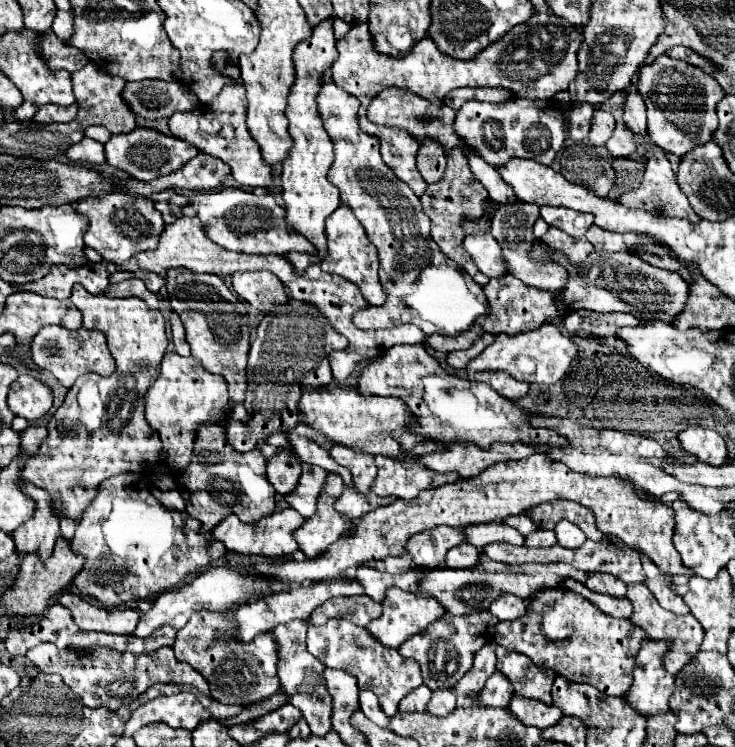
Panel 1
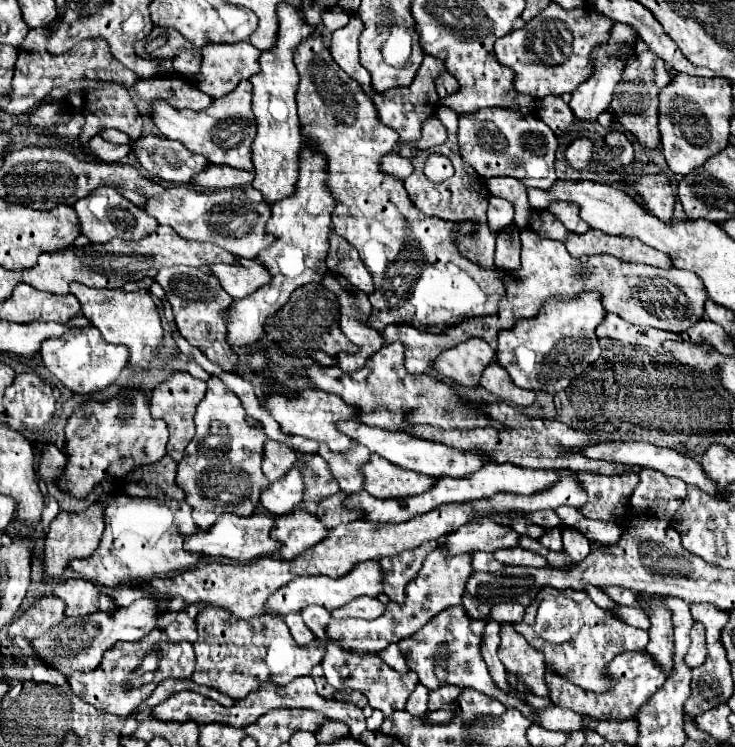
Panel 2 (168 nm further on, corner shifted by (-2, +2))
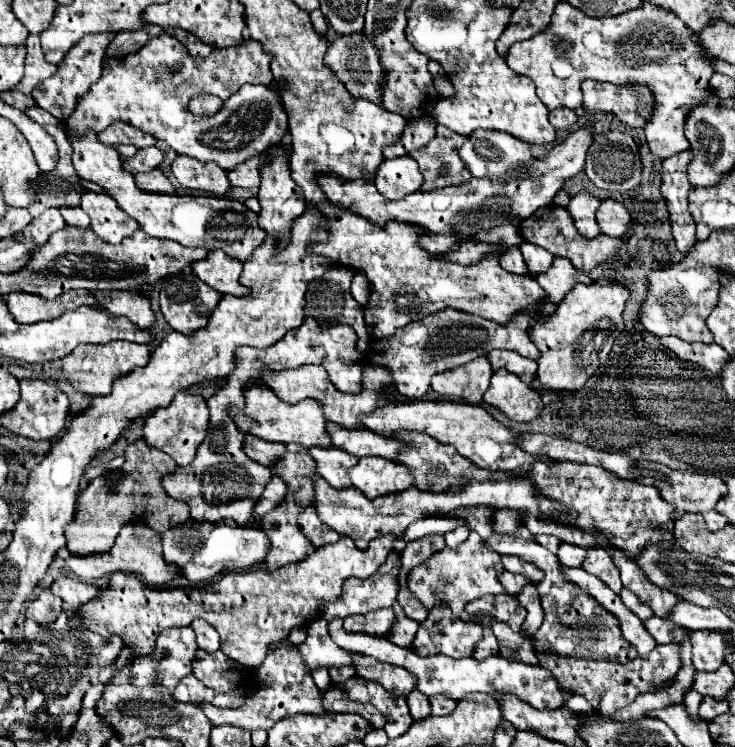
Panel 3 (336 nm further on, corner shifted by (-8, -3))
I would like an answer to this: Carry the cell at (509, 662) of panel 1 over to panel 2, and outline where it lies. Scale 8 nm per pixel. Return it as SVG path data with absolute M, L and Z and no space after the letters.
M511 623L501 625L501 643L499 643L499 659L507 671L517 673L517 677L525 679L525 685L533 689L533 695L547 697L549 689L545 689L545 657L541 651L533 649Z

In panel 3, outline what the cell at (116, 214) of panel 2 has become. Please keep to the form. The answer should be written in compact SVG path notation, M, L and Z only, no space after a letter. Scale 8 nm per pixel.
M85 192L81 208L91 218L91 230L99 234L99 238L103 238L105 242L119 244L123 238L139 230L139 224L133 218L127 218L127 214L119 210L117 202L109 194Z

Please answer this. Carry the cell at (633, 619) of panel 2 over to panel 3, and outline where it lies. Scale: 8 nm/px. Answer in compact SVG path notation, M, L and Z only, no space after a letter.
M651 616L649 620L645 620L645 630L655 638L657 644L669 644L669 642L679 642L687 630L673 624L673 622L667 622L667 620L661 620L657 616Z

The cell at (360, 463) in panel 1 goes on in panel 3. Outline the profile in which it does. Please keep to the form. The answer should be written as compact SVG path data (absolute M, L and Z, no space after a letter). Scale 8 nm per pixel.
M311 448L309 450L311 458L315 458L317 462L317 472L323 474L323 478L327 478L327 482L333 488L347 488L351 486L351 480L347 478L347 470L351 466L355 466L355 462L359 462L359 458L355 458L353 454L347 454L345 450L335 450L335 448Z

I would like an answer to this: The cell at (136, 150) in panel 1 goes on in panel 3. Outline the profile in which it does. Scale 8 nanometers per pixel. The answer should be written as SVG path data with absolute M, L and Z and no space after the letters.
M179 154L171 162L171 172L177 178L177 182L189 190L203 190L215 196L223 196L231 190L225 170L219 170L219 166L211 162L205 164L195 158Z

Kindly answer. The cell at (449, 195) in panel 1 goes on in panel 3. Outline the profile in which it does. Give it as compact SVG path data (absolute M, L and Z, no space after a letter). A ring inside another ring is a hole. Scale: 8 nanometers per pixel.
M437 126L437 136L423 148L409 152L411 158L419 164L419 170L425 178L421 190L437 190L445 186L461 186L471 180L471 172L463 166L457 150L465 144L467 138L447 130L445 126ZM447 166L447 176L439 176L439 168Z

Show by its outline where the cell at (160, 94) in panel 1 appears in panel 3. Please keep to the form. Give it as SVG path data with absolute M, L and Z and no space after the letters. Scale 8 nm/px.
M201 94L201 96L195 96L191 98L188 111L192 114L215 114L219 108L223 106L223 100L221 98L215 98L211 94Z

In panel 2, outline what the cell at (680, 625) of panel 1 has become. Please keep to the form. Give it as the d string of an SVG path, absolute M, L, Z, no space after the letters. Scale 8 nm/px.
M701 623L693 625L693 643L689 647L689 653L685 655L685 663L689 667L701 667L707 657L707 647L705 647L705 627Z

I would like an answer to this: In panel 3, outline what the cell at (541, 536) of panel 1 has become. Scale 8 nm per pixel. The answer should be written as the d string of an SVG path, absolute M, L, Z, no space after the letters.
M561 542L559 544L559 550L557 550L557 558L565 566L577 566L579 568L581 562L583 562L583 558L585 558L585 548L575 546L575 544Z

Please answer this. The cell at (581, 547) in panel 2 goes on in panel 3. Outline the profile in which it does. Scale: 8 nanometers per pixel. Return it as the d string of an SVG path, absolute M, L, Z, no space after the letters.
M587 548L587 558L583 560L581 568L605 582L615 594L619 594L619 590L623 588L619 580L619 570L615 568L611 556L603 548Z

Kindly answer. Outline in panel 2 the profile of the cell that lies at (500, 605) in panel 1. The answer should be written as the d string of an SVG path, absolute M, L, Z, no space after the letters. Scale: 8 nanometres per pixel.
M497 603L491 609L491 617L497 623L505 623L505 621L519 623L523 619L523 613L525 613L525 607L519 603Z

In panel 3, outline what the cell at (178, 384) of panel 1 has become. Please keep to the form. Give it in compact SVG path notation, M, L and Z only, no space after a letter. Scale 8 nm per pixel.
M179 390L167 408L159 408L145 418L143 438L147 440L149 446L155 446L165 454L169 454L179 466L187 466L193 462L195 450L203 442L207 426L209 426L209 408L203 394L191 390Z

